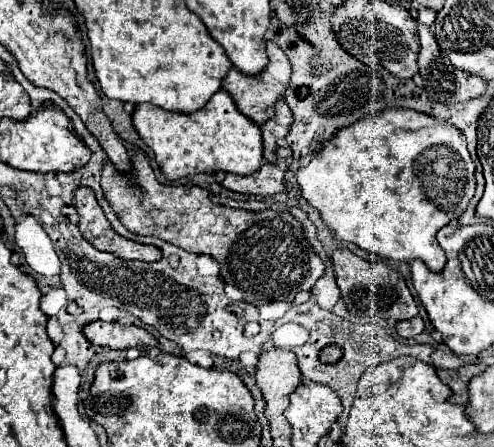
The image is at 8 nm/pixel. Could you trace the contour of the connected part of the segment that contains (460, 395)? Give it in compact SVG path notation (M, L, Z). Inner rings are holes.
M472 366L460 368L460 370L436 370L436 376L454 390L454 396L450 398L452 404L466 404L468 402L468 380Z

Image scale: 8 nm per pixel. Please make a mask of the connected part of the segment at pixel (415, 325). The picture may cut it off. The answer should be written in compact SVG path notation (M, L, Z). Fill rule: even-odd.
M414 316L410 320L398 320L398 324L396 324L396 332L404 338L414 338L422 330L424 330L424 322L422 322L420 316Z

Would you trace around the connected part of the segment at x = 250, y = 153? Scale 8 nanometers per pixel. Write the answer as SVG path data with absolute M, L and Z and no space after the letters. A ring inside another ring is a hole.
M218 90L214 98L210 98L208 106L194 114L174 114L154 104L136 106L132 112L132 124L138 136L152 148L156 162L168 180L220 170L244 176L256 172L264 162L260 128L238 112L234 100L224 90Z

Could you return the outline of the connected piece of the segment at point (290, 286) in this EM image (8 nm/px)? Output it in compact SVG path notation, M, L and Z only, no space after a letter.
M130 150L130 156L136 186L110 162L102 170L104 194L130 232L156 236L192 254L212 256L220 264L220 278L244 292L244 300L254 306L264 302L294 302L300 292L310 292L324 274L322 258L306 240L302 224L288 210L248 212L216 204L204 188L160 184L144 154Z

